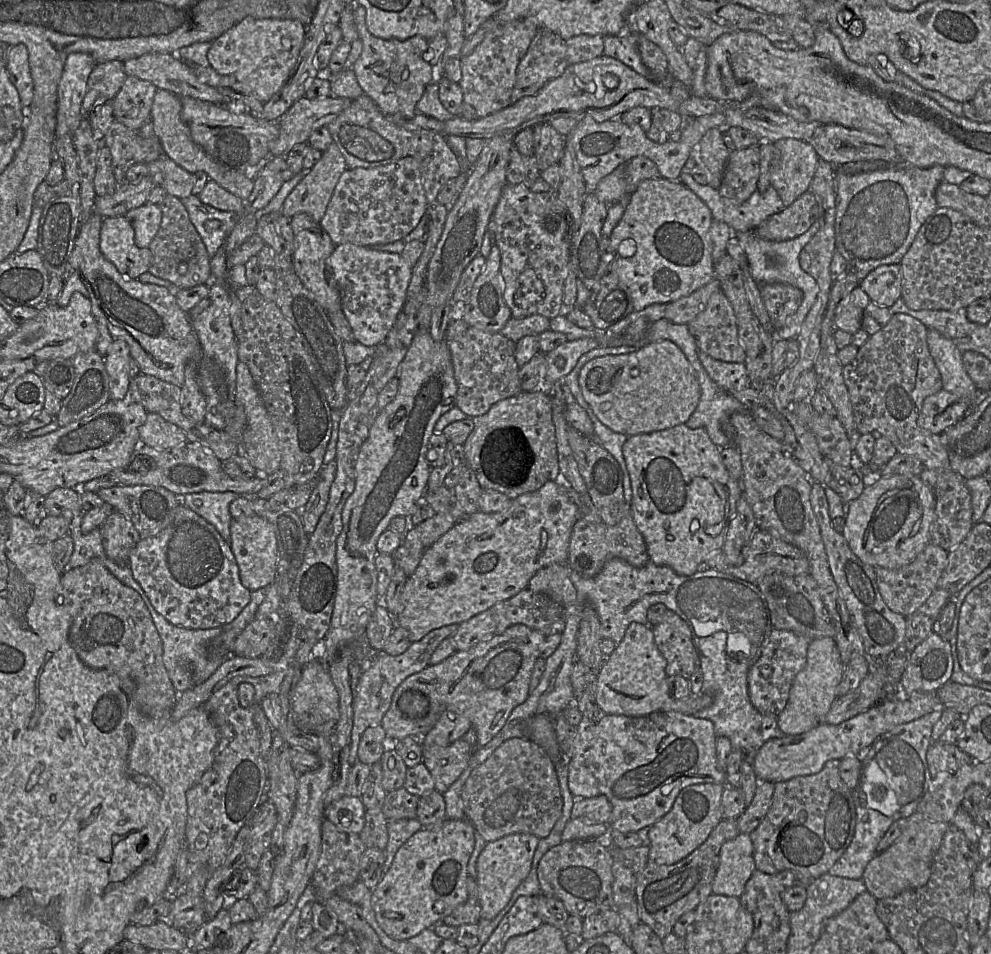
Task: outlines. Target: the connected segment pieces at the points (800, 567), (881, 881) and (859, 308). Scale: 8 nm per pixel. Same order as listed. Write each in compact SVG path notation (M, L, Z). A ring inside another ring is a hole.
M756 530L749 543L742 549L742 556L743 563L733 566L727 562L723 551L718 551L711 555L699 570L713 569L755 585L760 578L771 573L783 573L790 576L809 574L810 565L805 553L767 531Z
M916 813L908 817L907 825L898 839L888 849L877 853L867 864L862 876L866 891L880 900L925 885L930 876L933 857L941 845L947 828L948 823L932 822Z
M855 287L840 303L834 316L834 327L849 334L861 329L861 320L865 307L871 302L867 294Z

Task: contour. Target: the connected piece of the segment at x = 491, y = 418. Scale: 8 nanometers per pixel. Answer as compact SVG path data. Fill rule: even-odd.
M538 388L532 392L521 392L500 400L493 404L485 414L470 417L474 424L473 430L458 451L462 461L475 472L482 490L492 489L512 500L522 494L538 490L547 481L560 480L552 416L551 395L546 389Z

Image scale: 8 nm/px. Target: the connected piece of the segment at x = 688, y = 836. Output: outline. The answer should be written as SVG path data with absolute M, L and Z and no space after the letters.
M702 783L683 788L670 811L649 828L649 861L672 865L699 847L723 819L722 794L726 785Z

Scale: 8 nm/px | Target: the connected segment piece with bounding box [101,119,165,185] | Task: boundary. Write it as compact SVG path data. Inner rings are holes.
M152 119L139 130L132 130L114 120L101 145L110 149L113 173L119 185L124 184L125 174L131 166L147 164L165 155Z

